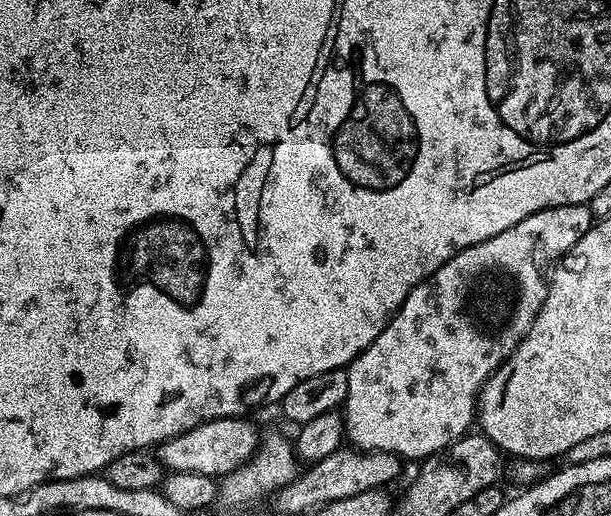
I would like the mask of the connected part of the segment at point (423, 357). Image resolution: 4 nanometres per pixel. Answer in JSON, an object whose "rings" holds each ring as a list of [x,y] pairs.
{"rings":[[[586,203],[546,207],[540,213],[532,213],[528,217],[524,217],[524,221],[512,225],[512,229],[508,229],[496,237],[488,237],[488,241],[480,241],[480,245],[472,245],[468,249],[458,251],[456,257],[452,257],[444,265],[435,267],[432,274],[423,283],[416,285],[416,289],[412,289],[412,293],[408,293],[408,297],[402,301],[401,309],[391,317],[390,324],[383,331],[378,332],[376,341],[372,341],[372,345],[368,345],[366,351],[360,352],[346,371],[348,393],[344,404],[344,418],[346,420],[345,438],[348,440],[349,446],[360,451],[383,451],[389,455],[397,455],[403,461],[409,461],[409,459],[421,461],[442,451],[467,434],[476,423],[478,397],[482,394],[483,385],[490,380],[490,374],[518,348],[520,341],[524,341],[528,329],[532,329],[546,300],[548,272],[555,266],[556,260],[567,254],[570,248],[577,243],[583,230],[591,226],[591,223],[592,216]]]}

